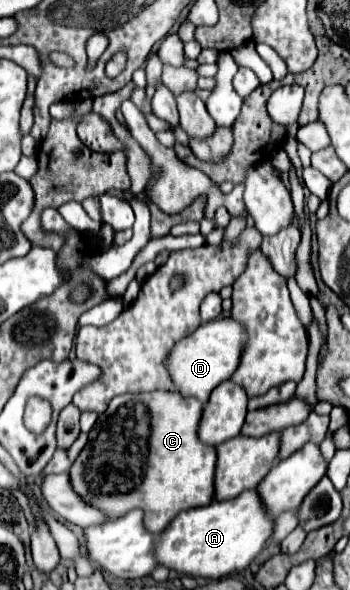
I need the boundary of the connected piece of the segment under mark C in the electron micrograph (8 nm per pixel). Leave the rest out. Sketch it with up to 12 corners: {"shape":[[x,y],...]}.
{"shape":[[120,394],[70,484],[162,534],[214,498],[202,402]]}

